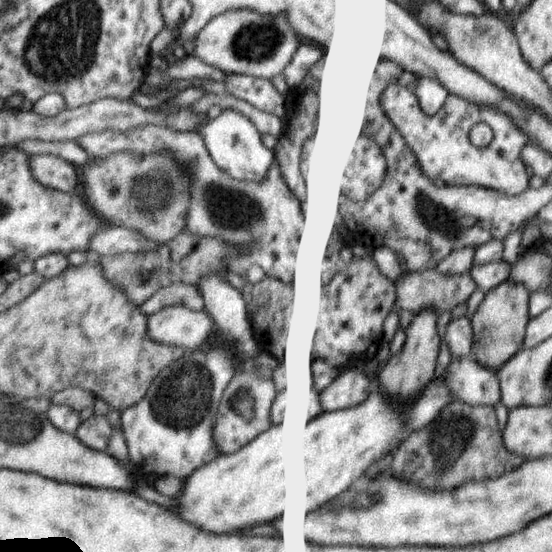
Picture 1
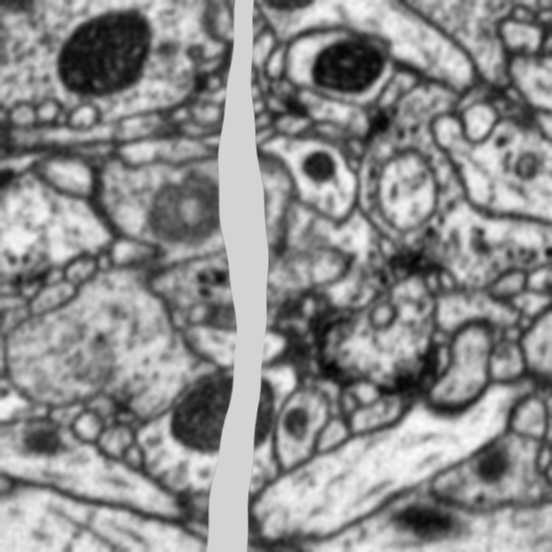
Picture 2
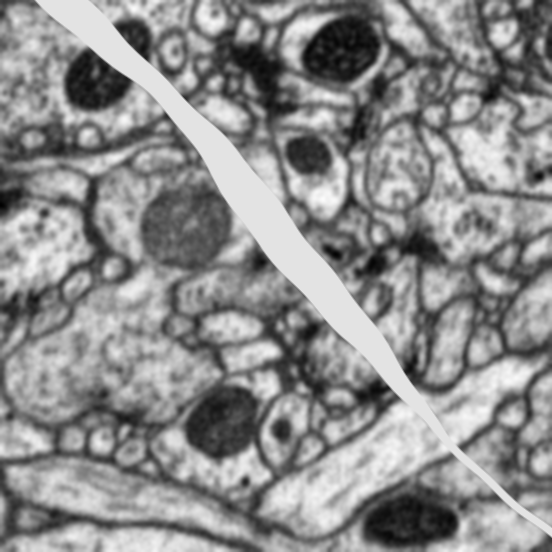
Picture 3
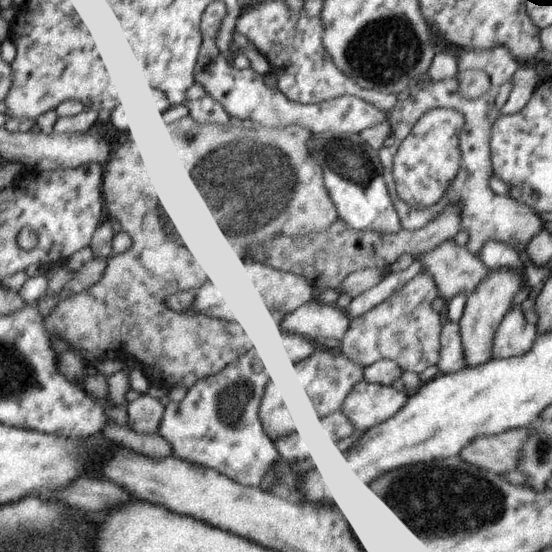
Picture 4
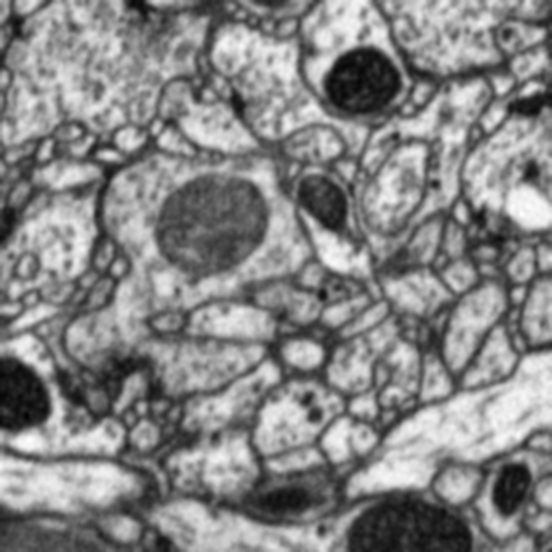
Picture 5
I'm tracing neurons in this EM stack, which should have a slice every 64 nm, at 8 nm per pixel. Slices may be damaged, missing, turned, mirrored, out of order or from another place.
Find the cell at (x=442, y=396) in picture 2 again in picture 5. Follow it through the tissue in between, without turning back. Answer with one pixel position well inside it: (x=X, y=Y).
(x=479, y=312)

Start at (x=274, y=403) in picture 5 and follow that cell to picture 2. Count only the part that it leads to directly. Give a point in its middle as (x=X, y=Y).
(x=297, y=430)

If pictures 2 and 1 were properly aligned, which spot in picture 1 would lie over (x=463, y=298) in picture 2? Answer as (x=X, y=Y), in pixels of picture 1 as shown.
(x=418, y=268)

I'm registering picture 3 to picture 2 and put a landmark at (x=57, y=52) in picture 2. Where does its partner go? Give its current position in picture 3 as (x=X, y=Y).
(x=58, y=75)

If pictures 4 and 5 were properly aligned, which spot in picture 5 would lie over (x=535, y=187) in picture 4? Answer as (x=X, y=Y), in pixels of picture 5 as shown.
(x=505, y=219)

